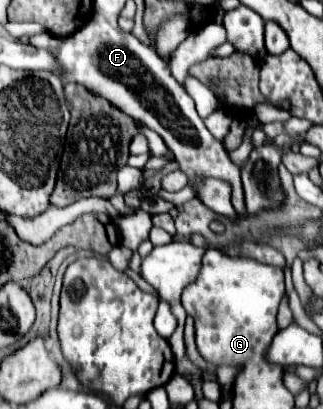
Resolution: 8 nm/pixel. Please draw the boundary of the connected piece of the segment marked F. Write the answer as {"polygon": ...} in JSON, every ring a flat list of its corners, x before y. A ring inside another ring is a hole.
{"polygon":[[95,16,95,20,63,38,63,46,53,52,67,70,65,80,83,84,87,90,97,92,125,114,155,130,165,140,187,178,219,178,229,182,233,208,237,214,247,216,237,164,233,164,225,146,205,128,191,96,169,74,169,66,159,60,153,48,141,44,133,34,123,32,117,26,117,18,119,16]]}

